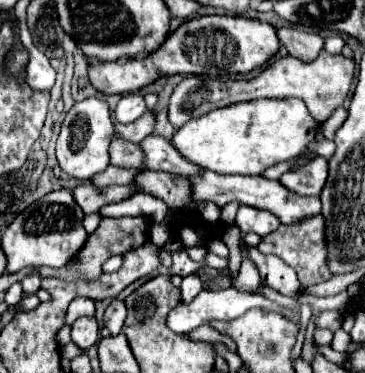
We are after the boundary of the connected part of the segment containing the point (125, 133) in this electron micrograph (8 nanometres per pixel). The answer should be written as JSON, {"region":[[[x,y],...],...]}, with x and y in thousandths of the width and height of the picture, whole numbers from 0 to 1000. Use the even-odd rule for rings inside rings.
{"region":[[[400,298],[384,319],[351,335],[318,335],[318,351],[334,362],[334,373],[356,373],[362,383],[384,383],[395,367],[405,367],[422,351],[427,308],[422,298]]]}

